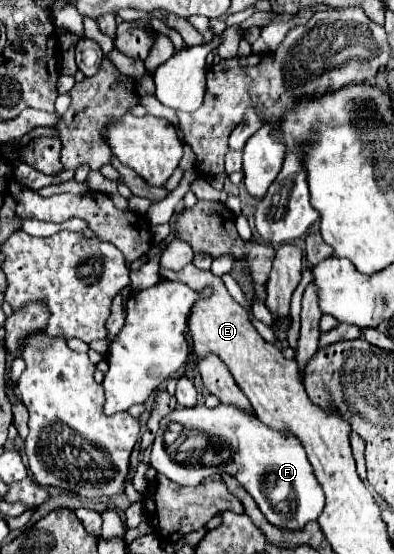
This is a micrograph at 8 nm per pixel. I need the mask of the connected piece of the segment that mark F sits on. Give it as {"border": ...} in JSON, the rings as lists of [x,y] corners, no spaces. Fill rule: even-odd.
{"border":[[[202,404],[192,408],[174,408],[168,416],[160,420],[162,424],[160,430],[166,430],[168,422],[180,422],[186,428],[206,432],[208,436],[216,436],[226,446],[230,446],[230,462],[220,466],[182,466],[174,462],[168,456],[168,452],[152,452],[150,466],[154,466],[156,472],[168,476],[176,484],[196,486],[204,478],[208,478],[212,470],[230,472],[256,500],[258,508],[268,518],[268,522],[284,530],[302,530],[308,522],[318,520],[318,514],[322,514],[322,506],[324,506],[322,488],[318,486],[318,480],[314,478],[314,470],[310,470],[306,452],[302,450],[300,442],[294,436],[288,438],[286,434],[276,432],[268,428],[266,424],[262,424],[256,416],[248,416],[236,406],[224,406],[224,404],[216,408],[206,408]]]}

